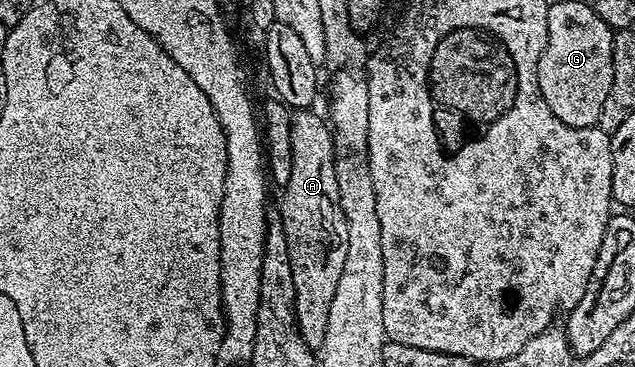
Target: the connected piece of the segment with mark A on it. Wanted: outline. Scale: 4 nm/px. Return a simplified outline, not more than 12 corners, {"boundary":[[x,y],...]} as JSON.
{"boundary":[[314,110],[291,116],[285,225],[295,320],[322,348],[349,233],[335,138]]}

